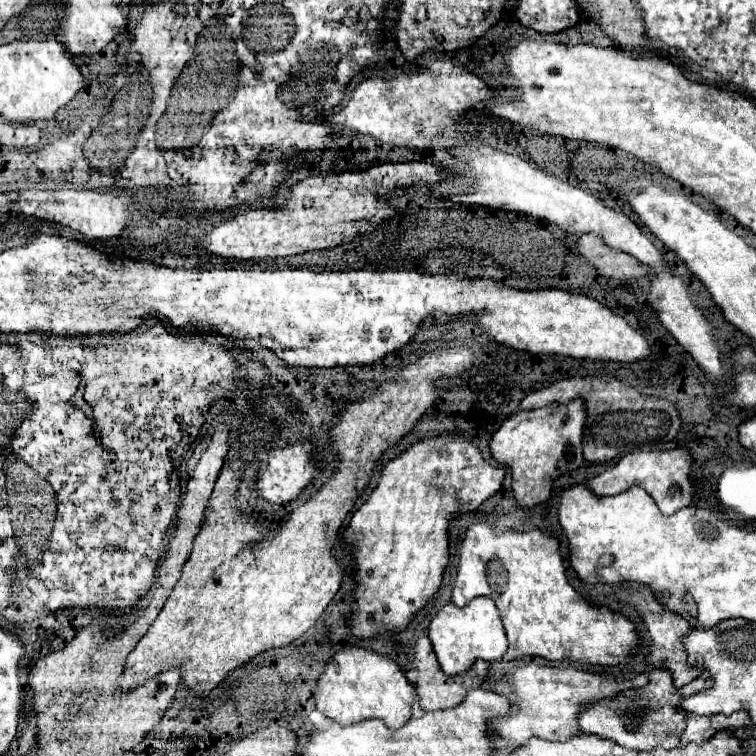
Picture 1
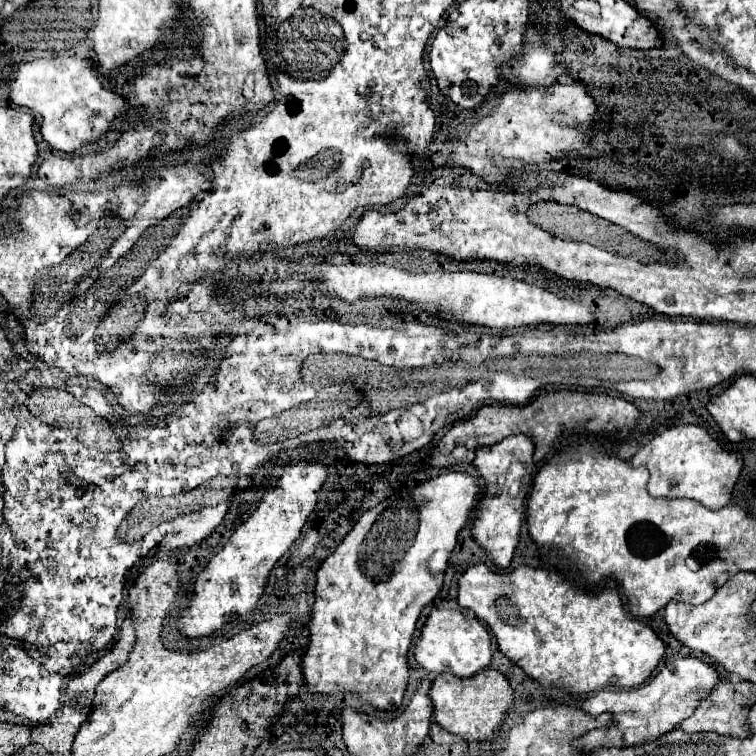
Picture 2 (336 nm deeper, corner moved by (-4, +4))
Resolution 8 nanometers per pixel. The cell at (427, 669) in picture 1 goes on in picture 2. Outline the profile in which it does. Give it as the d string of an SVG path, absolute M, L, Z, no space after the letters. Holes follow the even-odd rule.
M484 669L470 679L460 679L450 673L440 673L432 681L430 701L434 705L434 717L440 727L446 731L460 735L468 741L486 741L494 739L494 731L498 731L504 713L512 705L512 687L508 679L498 669Z

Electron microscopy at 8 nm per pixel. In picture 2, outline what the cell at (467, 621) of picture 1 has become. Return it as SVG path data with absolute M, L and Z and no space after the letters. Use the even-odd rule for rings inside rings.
M434 609L416 643L414 657L428 673L452 673L456 677L472 677L492 663L492 639L488 629L478 621L466 617L460 609Z

